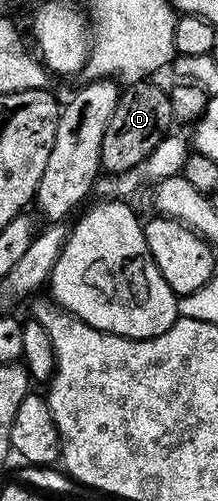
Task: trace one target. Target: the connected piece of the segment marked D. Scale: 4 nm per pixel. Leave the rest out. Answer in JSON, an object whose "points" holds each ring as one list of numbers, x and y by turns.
{"points":[[144,81,130,83,121,93,119,104,103,136,100,149,102,169,109,174,122,174,137,167,170,133,174,123,170,93]]}

